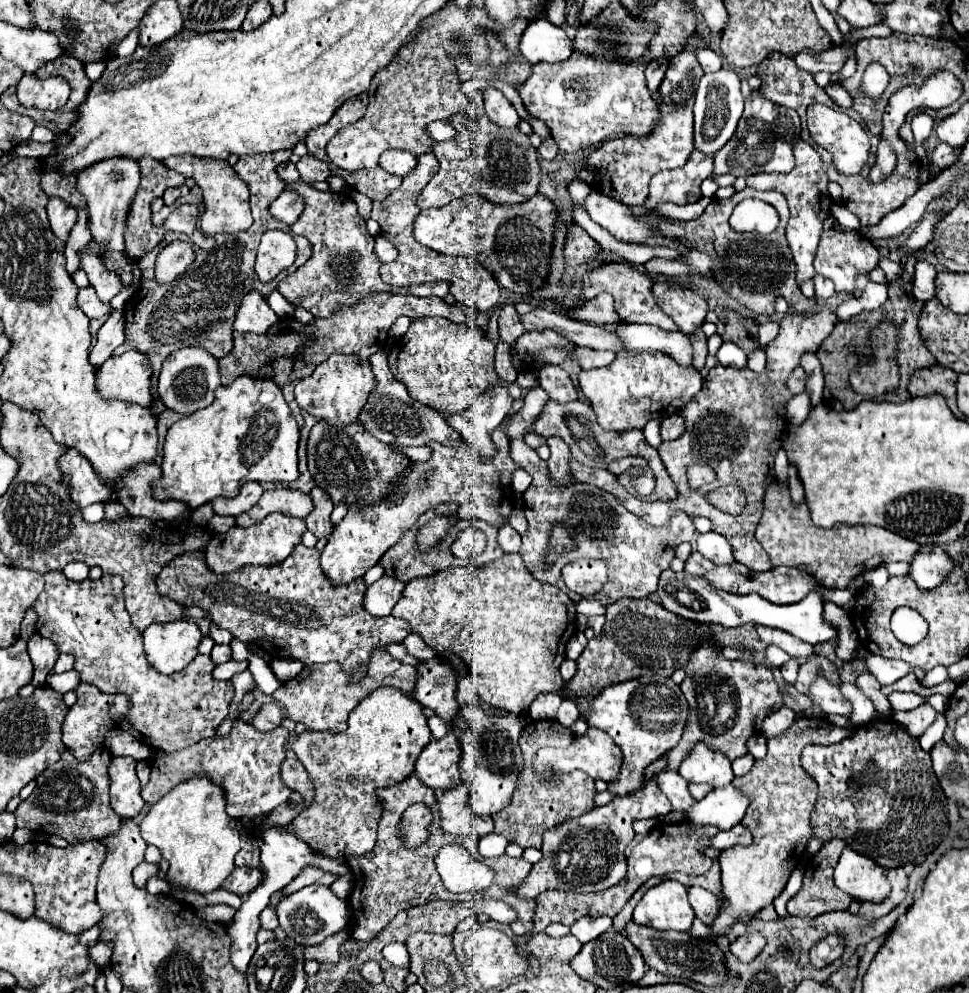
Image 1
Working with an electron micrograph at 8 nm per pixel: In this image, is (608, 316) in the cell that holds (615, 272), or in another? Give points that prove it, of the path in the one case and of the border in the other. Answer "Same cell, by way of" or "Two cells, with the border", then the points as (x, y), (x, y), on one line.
Two cells, with the border (575, 307), (582, 308), (586, 301), (592, 300), (595, 296), (607, 291), (613, 295), (616, 313), (622, 321)

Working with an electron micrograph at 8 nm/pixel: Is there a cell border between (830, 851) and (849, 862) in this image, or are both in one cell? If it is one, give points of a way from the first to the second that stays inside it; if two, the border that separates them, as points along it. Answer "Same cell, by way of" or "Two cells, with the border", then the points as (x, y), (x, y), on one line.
Two cells, with the border (848, 847), (841, 852), (841, 857), (837, 862), (837, 866), (835, 866), (834, 883), (839, 890), (848, 892), (854, 899)

